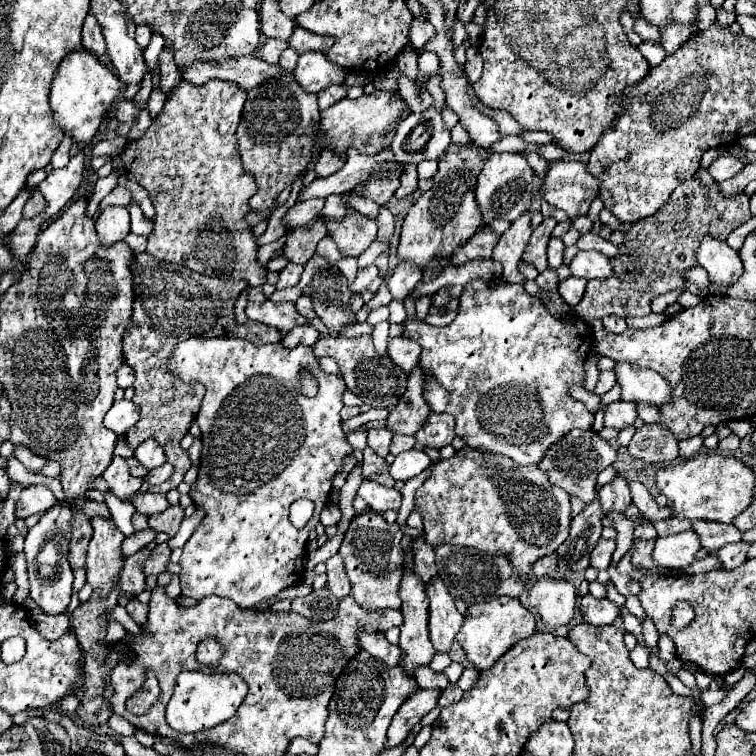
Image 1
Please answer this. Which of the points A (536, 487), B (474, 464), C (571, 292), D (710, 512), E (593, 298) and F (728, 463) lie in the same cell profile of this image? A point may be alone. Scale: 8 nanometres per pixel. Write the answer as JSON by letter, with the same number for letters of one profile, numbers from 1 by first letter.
{"A":1,"B":1,"C":2,"D":3,"E":4,"F":3}

